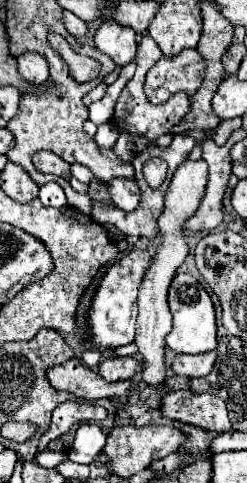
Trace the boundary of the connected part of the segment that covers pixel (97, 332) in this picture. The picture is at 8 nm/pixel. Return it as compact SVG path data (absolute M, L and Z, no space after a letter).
M133 249L131 253L117 259L103 275L91 309L87 313L89 343L95 349L117 349L129 345L135 339L135 317L137 317L137 289L141 285L141 275L145 275L145 265L149 265L149 253L145 249Z

